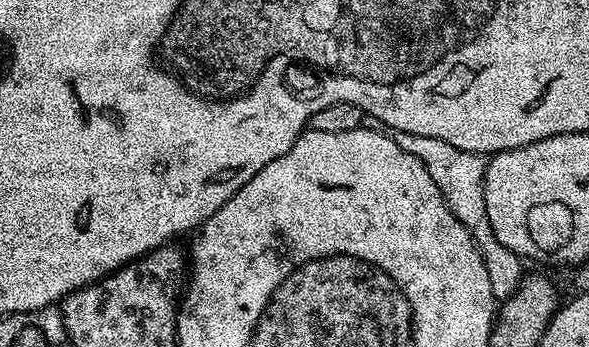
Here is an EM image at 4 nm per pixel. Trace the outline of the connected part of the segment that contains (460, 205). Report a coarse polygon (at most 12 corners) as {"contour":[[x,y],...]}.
{"contour":[[405,130],[387,136],[437,182],[483,254],[496,301],[524,261],[497,242],[485,210],[488,157]]}

